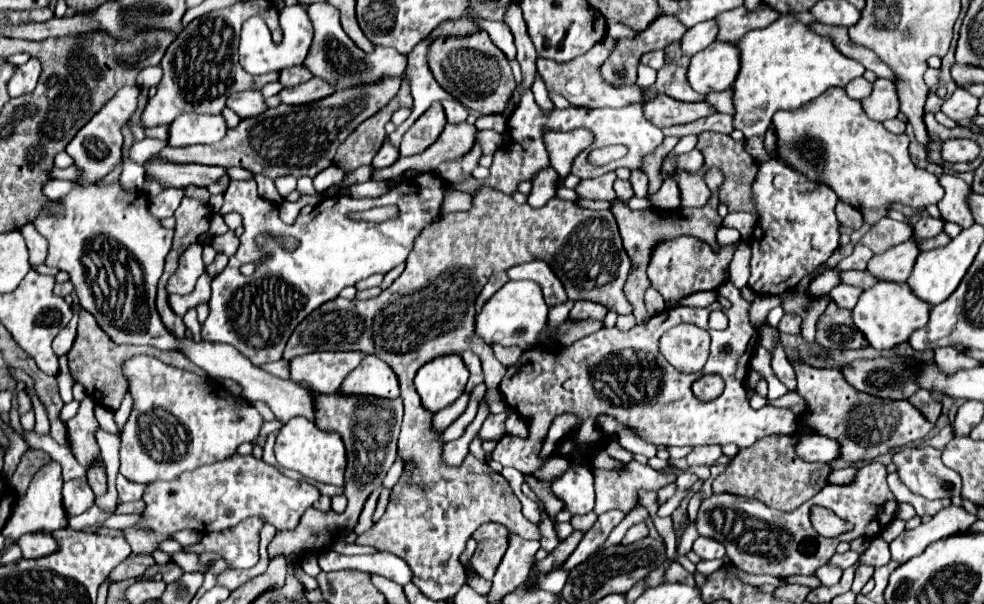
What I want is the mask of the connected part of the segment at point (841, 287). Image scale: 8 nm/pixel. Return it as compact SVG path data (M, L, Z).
M838 284L836 288L832 288L830 290L830 300L834 300L840 308L844 308L844 310L852 310L854 306L856 306L856 302L858 302L858 296L860 296L860 288L856 288L856 286L848 286L848 284Z

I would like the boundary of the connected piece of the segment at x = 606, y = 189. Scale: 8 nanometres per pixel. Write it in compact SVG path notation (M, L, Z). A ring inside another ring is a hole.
M608 172L596 180L580 180L580 184L574 188L574 192L580 198L592 198L592 200L612 200L616 198L612 184L616 180L614 172Z

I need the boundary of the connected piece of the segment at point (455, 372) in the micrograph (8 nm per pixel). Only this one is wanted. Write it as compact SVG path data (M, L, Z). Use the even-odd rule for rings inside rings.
M450 354L424 364L414 378L414 386L420 394L422 406L436 414L458 400L458 396L464 392L466 380L468 370L462 358L458 354Z

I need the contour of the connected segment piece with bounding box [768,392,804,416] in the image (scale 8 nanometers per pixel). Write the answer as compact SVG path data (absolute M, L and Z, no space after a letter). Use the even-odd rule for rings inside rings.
M788 392L788 394L784 394L784 396L776 398L776 400L768 400L768 404L770 406L778 406L778 408L790 408L798 416L804 410L804 402L802 402L802 398L796 392Z

